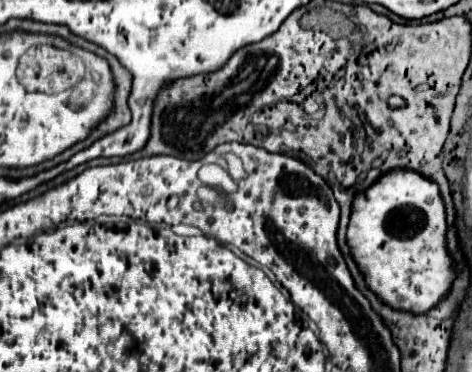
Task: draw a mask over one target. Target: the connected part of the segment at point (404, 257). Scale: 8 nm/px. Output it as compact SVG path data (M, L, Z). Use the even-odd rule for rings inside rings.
M394 170L390 178L382 178L382 182L378 182L378 186L370 186L366 194L358 194L348 226L348 244L370 290L374 290L386 304L400 310L424 314L434 306L434 302L438 302L438 298L442 298L442 294L446 294L454 280L452 260L446 250L446 214L440 190L434 182L410 170Z

